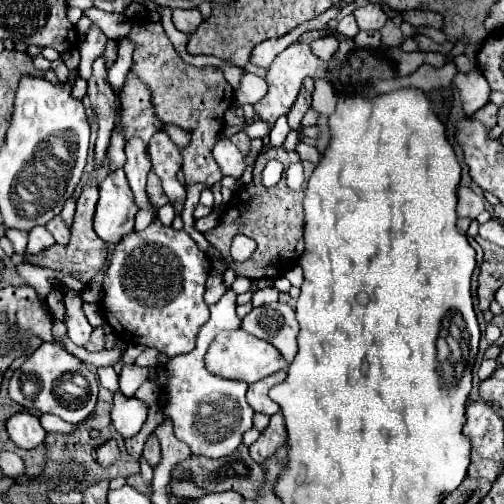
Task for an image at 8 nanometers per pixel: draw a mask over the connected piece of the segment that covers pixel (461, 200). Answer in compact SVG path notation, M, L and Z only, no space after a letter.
M458 188L458 206L456 212L460 218L474 220L484 210L484 200L472 188Z

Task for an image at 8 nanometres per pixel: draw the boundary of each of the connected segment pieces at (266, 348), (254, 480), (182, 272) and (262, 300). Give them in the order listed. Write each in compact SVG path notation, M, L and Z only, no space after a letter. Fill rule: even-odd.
M242 328L220 332L214 338L214 342L210 344L210 348L204 356L204 364L206 364L206 370L212 372L214 376L220 376L226 380L242 380L248 384L258 382L264 376L270 376L278 370L288 368L288 362L282 358L282 354L270 342L264 342L264 340L244 332Z
M240 444L236 448L236 452L232 456L224 456L224 458L218 458L218 460L212 460L212 458L204 458L204 456L192 456L180 464L176 464L172 468L172 480L184 480L184 474L190 474L192 482L200 488L204 488L206 492L224 492L224 490L234 490L238 494L242 494L244 498L250 498L250 500L256 500L256 494L258 494L258 488L262 486L264 482L264 472L262 468L250 458L248 454L248 446L246 444Z
M154 220L142 232L130 232L116 244L104 274L104 318L124 344L144 344L166 356L194 350L200 328L208 322L210 310L204 302L206 278L212 260L184 232ZM184 348L184 350L162 350Z
M266 286L266 288L262 288L262 290L258 290L258 292L254 294L252 304L254 304L254 306L264 306L264 304L268 304L268 302L276 302L278 296L280 296L280 292L278 292L276 288Z

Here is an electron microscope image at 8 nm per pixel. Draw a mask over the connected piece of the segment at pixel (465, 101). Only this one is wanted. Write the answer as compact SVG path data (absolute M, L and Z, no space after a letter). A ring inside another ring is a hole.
M470 70L466 74L456 72L454 84L460 90L460 100L462 100L462 110L466 116L474 114L482 106L488 104L490 96L490 86L486 78L480 74L480 70Z

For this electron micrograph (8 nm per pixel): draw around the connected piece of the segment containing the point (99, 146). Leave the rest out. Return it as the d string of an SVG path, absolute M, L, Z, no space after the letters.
M98 58L94 62L94 72L92 72L92 78L88 80L88 98L90 98L92 108L100 122L100 130L98 130L98 138L96 138L96 164L100 166L106 158L110 134L114 130L114 122L118 116L118 100L106 80L104 58Z

